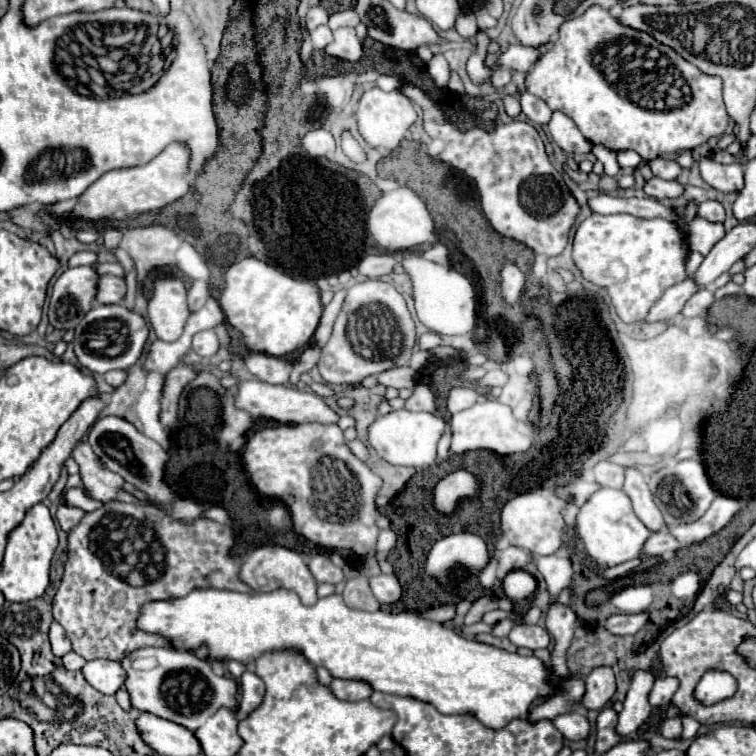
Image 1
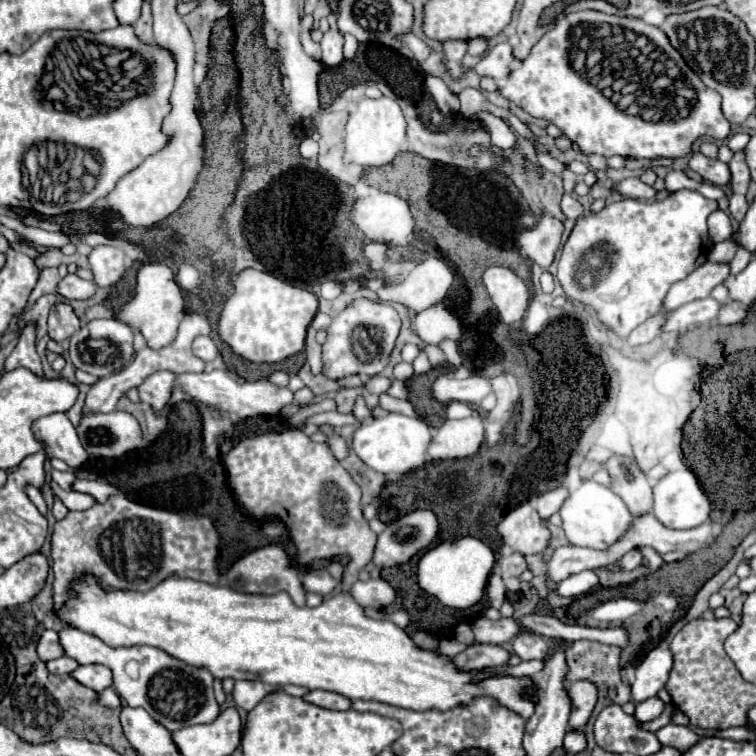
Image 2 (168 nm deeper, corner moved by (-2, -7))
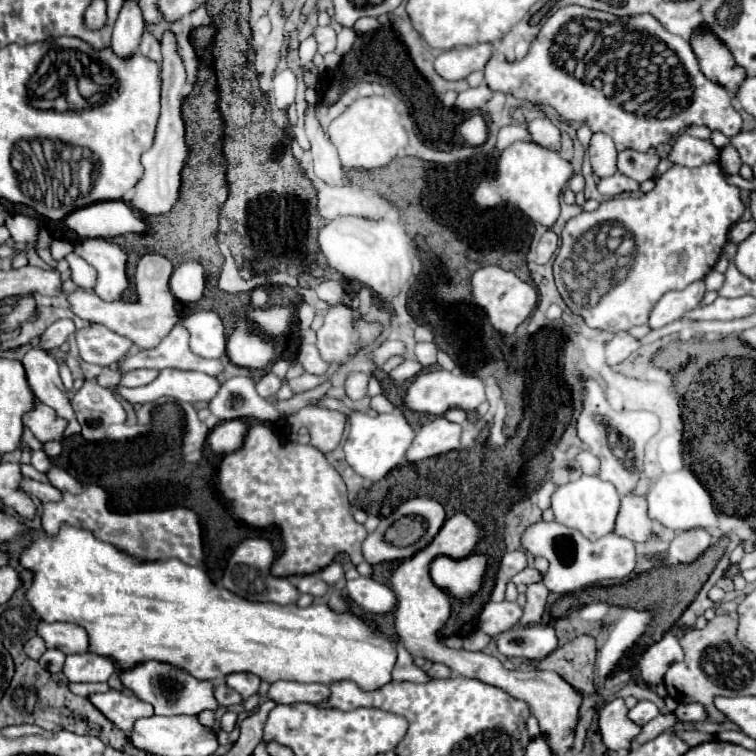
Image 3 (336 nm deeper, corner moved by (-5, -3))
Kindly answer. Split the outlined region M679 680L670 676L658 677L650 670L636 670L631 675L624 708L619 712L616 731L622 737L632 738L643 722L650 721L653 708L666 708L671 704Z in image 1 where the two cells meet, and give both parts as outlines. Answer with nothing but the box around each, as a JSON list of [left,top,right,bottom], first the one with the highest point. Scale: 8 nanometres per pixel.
[[616,670,656,737],[648,676,679,708]]

